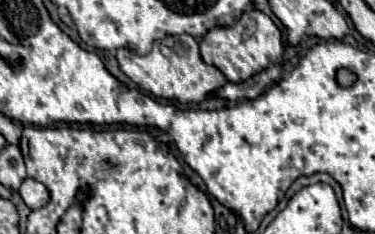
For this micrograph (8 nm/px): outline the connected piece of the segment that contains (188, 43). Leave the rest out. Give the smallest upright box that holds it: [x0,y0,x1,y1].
[116,34,226,104]

